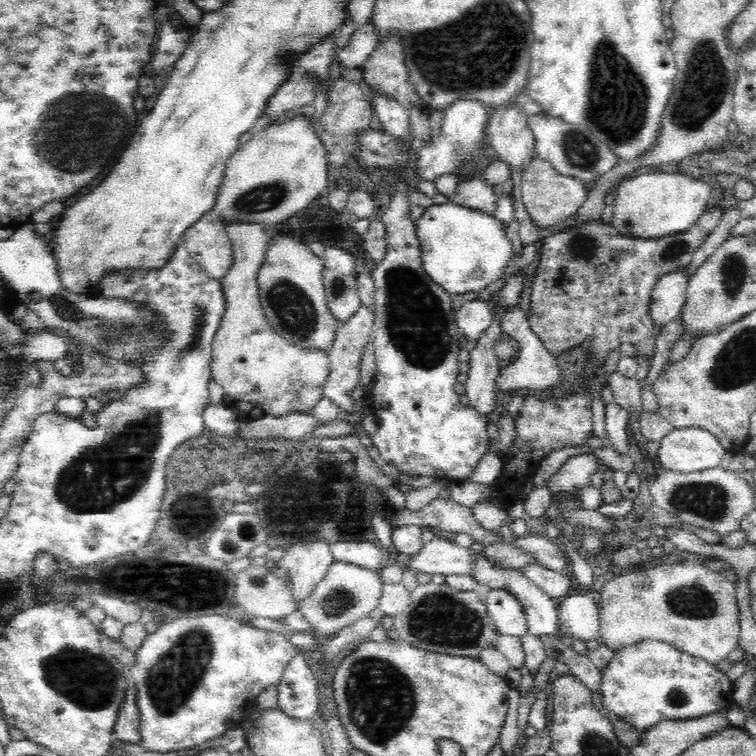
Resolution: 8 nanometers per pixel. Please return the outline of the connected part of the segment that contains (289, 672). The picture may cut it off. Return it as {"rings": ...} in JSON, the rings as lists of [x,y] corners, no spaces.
{"rings":[[[300,652],[286,665],[277,684],[277,706],[292,718],[315,720],[320,686],[306,662]]]}

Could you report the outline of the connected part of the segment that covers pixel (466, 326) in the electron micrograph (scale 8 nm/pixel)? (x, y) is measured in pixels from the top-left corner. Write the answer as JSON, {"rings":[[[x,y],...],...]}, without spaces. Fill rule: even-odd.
{"rings":[[[482,297],[467,302],[456,311],[456,325],[468,341],[480,341],[493,322],[493,312],[489,300]]]}

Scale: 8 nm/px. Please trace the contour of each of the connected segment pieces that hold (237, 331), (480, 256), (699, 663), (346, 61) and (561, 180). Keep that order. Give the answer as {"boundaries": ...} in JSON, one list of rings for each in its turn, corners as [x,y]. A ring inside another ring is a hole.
{"boundaries":[[[[221,221],[230,237],[234,262],[226,276],[221,278],[227,310],[220,329],[212,344],[211,377],[224,389],[224,403],[236,410],[239,418],[256,420],[267,416],[284,416],[290,411],[311,414],[311,408],[324,397],[323,386],[330,374],[330,358],[328,353],[317,348],[298,348],[292,346],[278,333],[274,333],[270,323],[266,321],[264,310],[259,299],[258,270],[266,258],[268,246],[274,240],[275,231],[261,223],[246,221]]],[[[452,202],[433,204],[425,208],[414,223],[423,252],[424,271],[430,280],[450,294],[477,292],[485,295],[506,278],[510,262],[516,258],[514,254],[519,252],[519,248],[512,245],[510,237],[506,235],[502,221],[482,210]]],[[[640,640],[636,644],[630,644],[618,652],[614,652],[614,658],[610,660],[608,668],[602,672],[602,692],[604,703],[604,712],[614,712],[624,722],[630,722],[632,726],[642,733],[647,728],[654,726],[662,721],[674,721],[674,720],[686,720],[686,718],[696,718],[696,716],[706,716],[706,714],[712,714],[712,712],[725,711],[732,702],[732,690],[734,690],[733,682],[728,678],[726,673],[722,673],[716,666],[706,662],[702,658],[696,658],[687,652],[682,652],[673,646],[670,646],[667,642],[660,642],[659,640]]],[[[370,20],[366,26],[355,30],[348,44],[339,51],[340,64],[346,68],[362,68],[366,64],[366,60],[370,58],[370,54],[376,50],[378,40],[379,37]]],[[[534,157],[521,174],[521,198],[524,206],[535,225],[542,228],[554,226],[576,214],[588,196],[588,186],[579,178],[556,172],[551,162],[538,157]]]]}

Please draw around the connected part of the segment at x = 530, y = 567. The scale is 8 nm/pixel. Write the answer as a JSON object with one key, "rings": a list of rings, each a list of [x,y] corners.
{"rings":[[[530,563],[521,568],[521,573],[528,578],[528,581],[536,584],[550,598],[567,597],[572,590],[574,584],[570,576],[563,573],[550,570],[548,567],[539,565],[538,563]]]}

